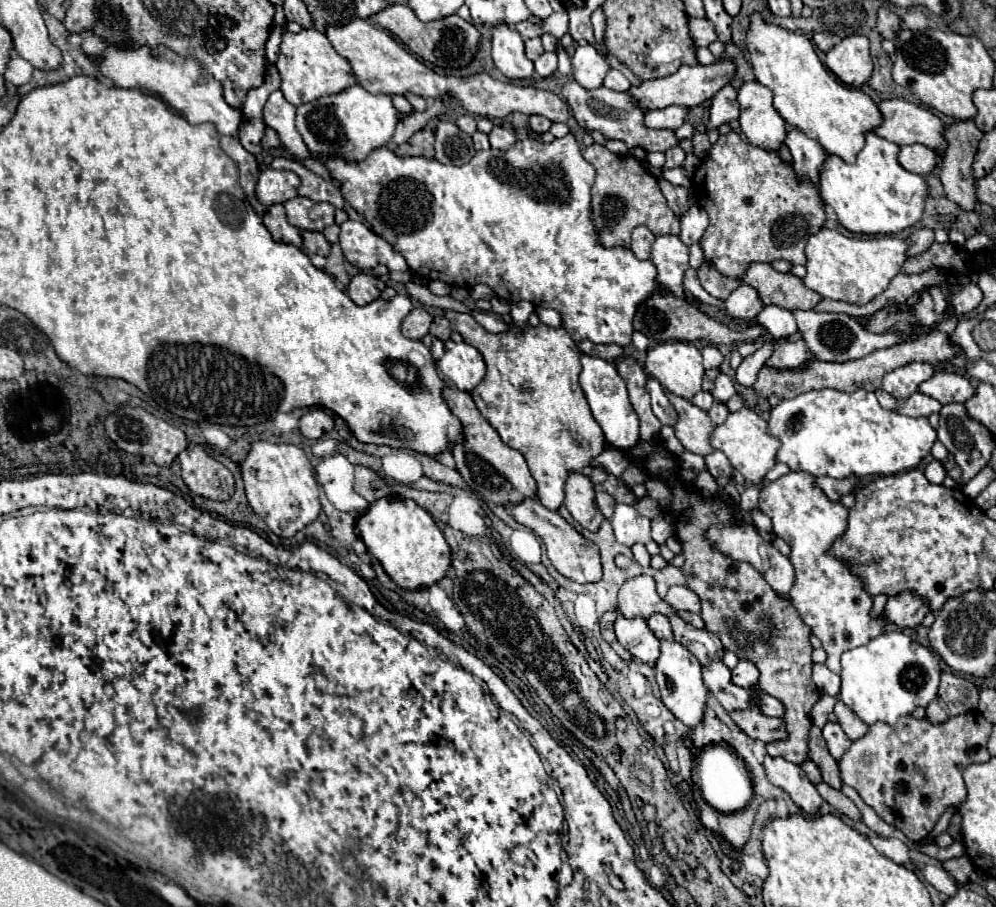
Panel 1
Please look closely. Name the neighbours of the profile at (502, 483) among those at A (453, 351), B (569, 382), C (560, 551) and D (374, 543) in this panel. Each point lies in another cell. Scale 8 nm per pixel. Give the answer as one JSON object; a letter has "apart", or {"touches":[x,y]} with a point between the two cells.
{"A":{"touches":[459,388]},"B":{"touches":[505,443]},"C":{"touches":[522,500]},"D":"apart"}

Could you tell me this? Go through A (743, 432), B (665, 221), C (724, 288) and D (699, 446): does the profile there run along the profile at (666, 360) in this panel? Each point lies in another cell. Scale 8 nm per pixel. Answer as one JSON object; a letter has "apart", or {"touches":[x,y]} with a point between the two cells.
{"A":"apart","B":"apart","C":"apart","D":{"touches":[677,395]}}

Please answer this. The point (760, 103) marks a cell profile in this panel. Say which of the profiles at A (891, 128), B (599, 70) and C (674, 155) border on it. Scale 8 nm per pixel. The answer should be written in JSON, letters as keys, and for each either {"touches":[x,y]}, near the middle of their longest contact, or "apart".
{"A":"apart","B":"apart","C":"apart"}

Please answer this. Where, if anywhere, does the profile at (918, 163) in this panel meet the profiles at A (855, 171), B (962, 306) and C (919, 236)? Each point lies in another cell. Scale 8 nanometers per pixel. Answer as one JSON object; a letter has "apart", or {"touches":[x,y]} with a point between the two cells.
{"A":{"touches":[905,168]},"B":"apart","C":"apart"}

